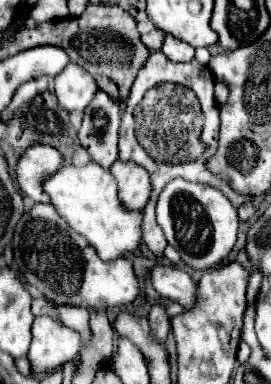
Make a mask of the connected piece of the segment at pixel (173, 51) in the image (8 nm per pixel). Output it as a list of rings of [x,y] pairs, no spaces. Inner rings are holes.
[[[166,35],[166,41],[162,45],[162,53],[172,61],[192,61],[194,59],[194,47],[172,37],[172,35]]]

